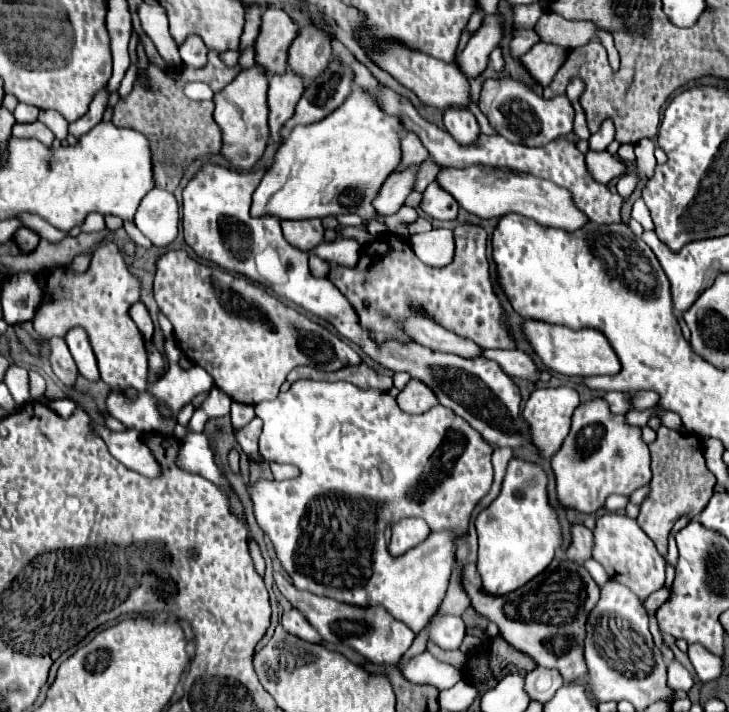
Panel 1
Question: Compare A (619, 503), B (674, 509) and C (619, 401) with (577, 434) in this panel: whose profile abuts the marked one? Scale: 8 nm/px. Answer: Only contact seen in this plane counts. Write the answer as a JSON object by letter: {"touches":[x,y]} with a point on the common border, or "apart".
{"A":{"touches":[611,495]},"B":{"touches":[649,465]},"C":{"touches":[609,407]}}

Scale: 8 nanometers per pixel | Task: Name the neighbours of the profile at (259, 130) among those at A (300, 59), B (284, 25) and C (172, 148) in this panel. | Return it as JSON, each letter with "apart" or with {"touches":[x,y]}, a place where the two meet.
{"A":"apart","B":{"touches":[261,70]},"C":{"touches":[217,125]}}

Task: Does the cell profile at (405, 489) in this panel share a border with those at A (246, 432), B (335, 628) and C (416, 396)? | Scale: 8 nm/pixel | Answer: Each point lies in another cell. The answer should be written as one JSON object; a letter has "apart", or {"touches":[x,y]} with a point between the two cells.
{"A":{"touches":[259,435]},"B":{"touches":[350,604]},"C":{"touches":[411,413]}}

